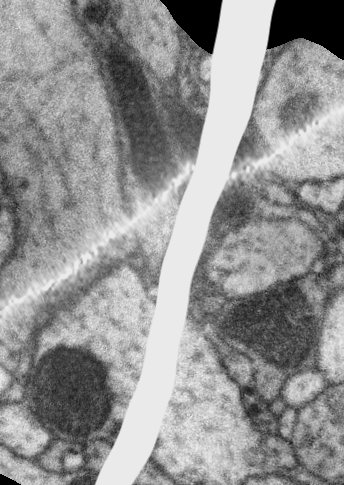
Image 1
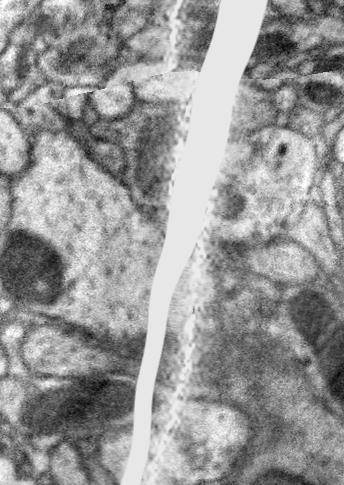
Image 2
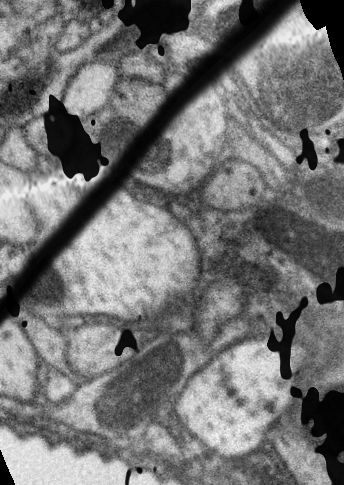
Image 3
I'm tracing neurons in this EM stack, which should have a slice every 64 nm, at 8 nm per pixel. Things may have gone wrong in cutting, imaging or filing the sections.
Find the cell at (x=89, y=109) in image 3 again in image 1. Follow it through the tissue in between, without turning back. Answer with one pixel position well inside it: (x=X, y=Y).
(x=343, y=338)

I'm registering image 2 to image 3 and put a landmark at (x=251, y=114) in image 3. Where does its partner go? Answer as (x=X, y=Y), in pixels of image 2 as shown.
(x=335, y=212)

